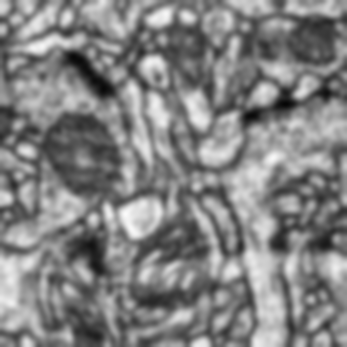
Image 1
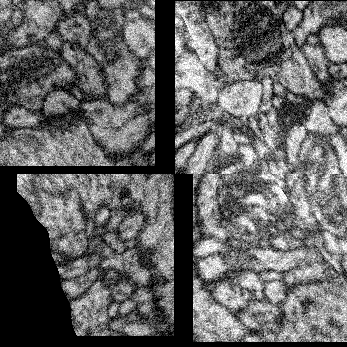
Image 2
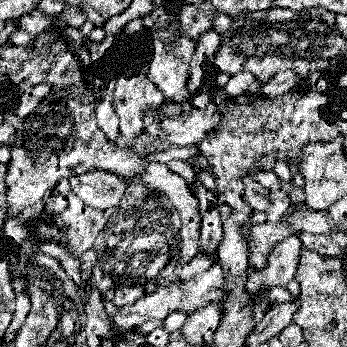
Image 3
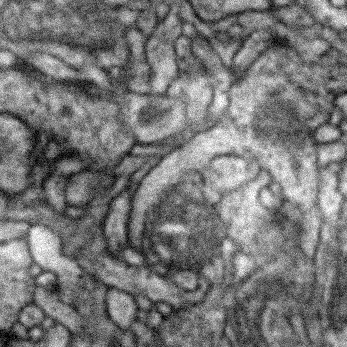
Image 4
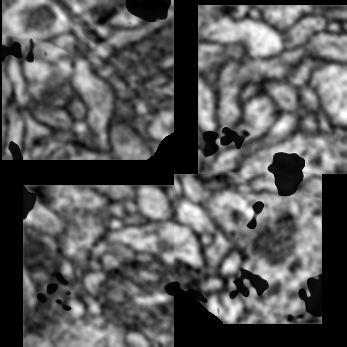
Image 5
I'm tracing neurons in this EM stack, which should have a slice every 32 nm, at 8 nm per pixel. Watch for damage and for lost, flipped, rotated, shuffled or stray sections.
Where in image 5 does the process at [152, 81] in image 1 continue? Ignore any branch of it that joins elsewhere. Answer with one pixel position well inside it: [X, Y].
[77, 109]

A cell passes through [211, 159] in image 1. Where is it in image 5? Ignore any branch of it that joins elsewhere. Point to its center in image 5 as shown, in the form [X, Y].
[32, 15]

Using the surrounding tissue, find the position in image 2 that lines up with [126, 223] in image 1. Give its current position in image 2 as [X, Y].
[256, 96]

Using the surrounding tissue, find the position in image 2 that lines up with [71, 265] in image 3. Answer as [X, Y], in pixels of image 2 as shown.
[288, 160]

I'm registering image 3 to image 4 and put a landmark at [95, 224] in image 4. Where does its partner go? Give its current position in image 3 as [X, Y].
[233, 229]

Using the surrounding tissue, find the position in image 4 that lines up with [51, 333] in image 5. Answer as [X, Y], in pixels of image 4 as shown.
[271, 264]

